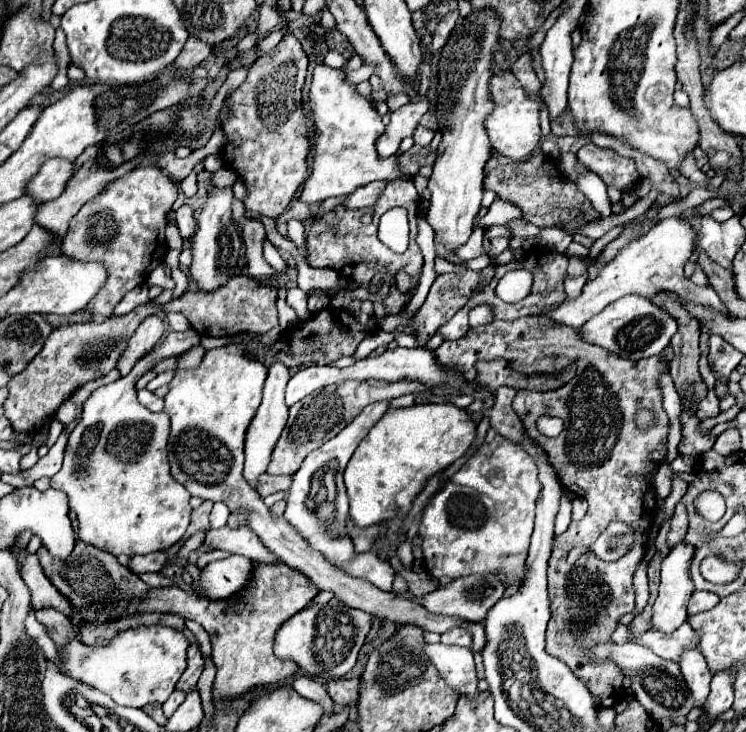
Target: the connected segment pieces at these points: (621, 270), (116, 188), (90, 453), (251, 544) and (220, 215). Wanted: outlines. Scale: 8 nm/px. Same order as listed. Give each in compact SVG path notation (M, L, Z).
M696 209L684 211L680 215L668 217L668 219L660 219L644 237L640 237L638 241L626 245L602 271L594 281L588 281L582 289L582 295L578 299L566 299L562 305L554 307L552 311L544 313L550 321L556 323L564 323L570 325L574 329L580 329L592 315L600 313L606 305L610 305L612 301L624 297L624 295L644 295L644 297L652 297L654 293L662 291L676 291L682 297L700 303L700 305L708 305L716 311L728 313L728 309L724 307L724 303L720 301L720 297L716 295L716 291L712 287L698 287L694 285L690 279L684 277L682 269L686 265L686 261L690 259L690 255L694 253L694 247L698 243L698 235L700 235L700 225L698 225L698 215Z
M138 167L138 169L132 169L130 173L126 173L124 177L112 181L112 185L108 185L108 189L104 189L92 201L88 201L78 211L78 215L70 221L70 229L62 241L60 251L78 261L102 261L102 263L106 263L106 269L108 269L108 281L106 281L104 289L88 305L88 311L92 311L94 317L110 317L116 303L130 289L142 285L148 279L148 273L164 261L166 251L168 251L166 241L164 241L166 215L168 215L170 207L174 205L176 197L178 197L178 187L162 169Z
M189 329L185 332L168 333L164 343L156 347L152 353L144 355L126 377L120 377L114 383L108 383L104 387L98 387L84 403L82 419L76 423L76 427L70 433L66 451L64 451L64 465L62 469L50 479L52 489L64 491L70 499L70 509L76 511L80 521L80 539L84 543L90 543L94 547L100 547L112 555L146 555L160 549L166 549L174 545L184 533L190 523L190 493L184 489L184 485L176 483L170 477L170 465L168 465L168 451L166 451L166 439L170 433L170 419L164 411L154 413L138 403L134 383L154 369L158 361L164 361L168 357L176 357L184 351L188 351L192 345L200 344L201 336Z
M250 527L208 529L208 533L204 537L204 545L208 549L222 549L228 553L244 555L244 557L248 557L252 561L260 561L260 563L278 563L280 561L274 553L270 553L262 545L258 535Z
M214 185L202 205L202 213L198 219L198 231L194 233L194 243L192 243L194 261L190 265L190 273L196 279L196 285L204 291L212 291L224 285L234 273L234 267L240 255L242 239L238 233L238 225L232 221L232 201L234 201L232 187Z

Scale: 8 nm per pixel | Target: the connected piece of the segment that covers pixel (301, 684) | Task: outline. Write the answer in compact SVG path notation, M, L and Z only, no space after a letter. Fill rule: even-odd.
M296 675L294 681L292 681L292 687L302 697L306 697L306 699L316 701L318 705L322 705L324 711L326 711L326 715L332 715L332 699L328 697L326 689L318 681L314 681L312 677L306 677L306 675Z

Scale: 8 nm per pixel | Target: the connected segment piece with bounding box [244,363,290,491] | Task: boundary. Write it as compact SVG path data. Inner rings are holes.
M274 363L270 369L268 369L268 377L266 377L266 383L264 383L264 399L262 399L262 405L258 407L258 413L256 417L252 419L250 427L248 427L248 433L246 433L246 463L244 463L244 479L248 481L248 485L256 489L258 485L258 477L262 473L266 473L266 467L270 463L270 457L272 457L272 449L282 433L282 429L286 427L286 421L288 421L288 407L284 403L284 387L290 379L290 371L288 367L284 367L282 363Z

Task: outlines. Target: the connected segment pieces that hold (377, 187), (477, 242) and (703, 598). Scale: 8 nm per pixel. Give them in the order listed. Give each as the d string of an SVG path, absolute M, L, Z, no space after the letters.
M372 181L368 185L362 185L360 189L354 189L350 195L344 199L346 209L362 209L362 207L372 207L376 205L380 193L384 191L386 183L384 181Z
M474 227L470 239L468 239L464 245L460 245L460 249L456 249L456 257L458 257L460 261L470 261L470 259L476 259L476 257L484 255L484 249L482 249L482 239L484 239L484 235L482 235L482 233L484 233L484 231L482 231L480 227Z
M694 591L692 597L690 597L690 603L688 603L688 615L696 615L700 611L708 611L718 601L720 601L720 597L710 593L710 591Z

